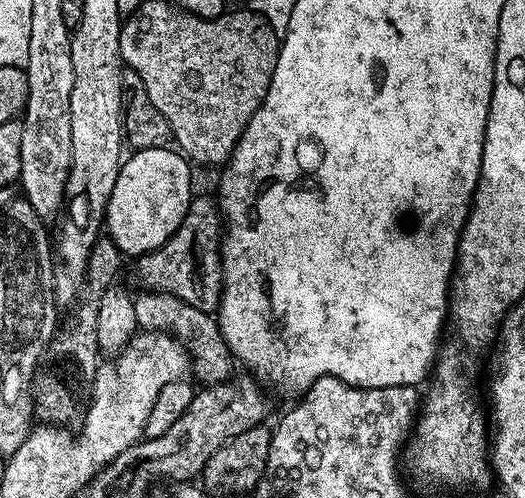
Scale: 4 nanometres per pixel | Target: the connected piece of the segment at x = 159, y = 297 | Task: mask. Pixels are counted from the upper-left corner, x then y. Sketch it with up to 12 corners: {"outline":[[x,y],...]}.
{"outline":[[168,292],[134,297],[143,332],[168,334],[203,386],[231,378],[234,359],[211,312]]}

